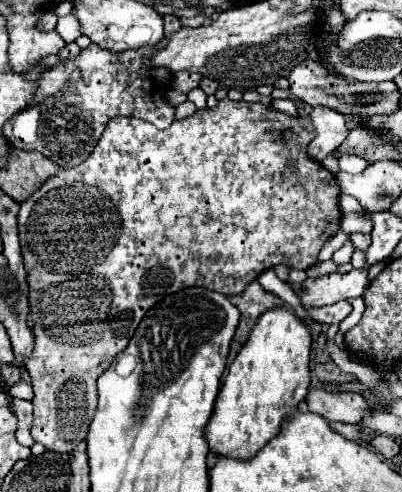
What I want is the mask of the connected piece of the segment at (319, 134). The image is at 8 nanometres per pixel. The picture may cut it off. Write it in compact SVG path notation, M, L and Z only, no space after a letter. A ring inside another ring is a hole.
M316 106L310 112L310 118L314 124L314 138L308 144L308 156L312 160L322 162L344 142L350 132L350 126L340 112L326 106Z

